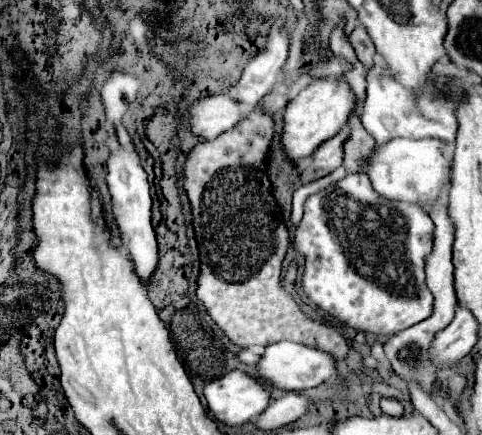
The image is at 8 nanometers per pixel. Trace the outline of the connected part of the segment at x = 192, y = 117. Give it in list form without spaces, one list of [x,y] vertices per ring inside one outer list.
[[[207,95],[187,107],[189,131],[201,139],[215,139],[221,131],[235,127],[243,119],[243,109],[229,95]]]

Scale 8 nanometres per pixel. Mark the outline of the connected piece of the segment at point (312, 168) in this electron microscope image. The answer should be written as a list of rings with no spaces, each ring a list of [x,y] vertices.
[[[341,129],[341,133],[337,133],[335,137],[327,139],[323,145],[317,147],[317,151],[313,153],[313,161],[309,163],[309,167],[305,167],[301,171],[301,183],[311,183],[317,181],[329,173],[333,173],[339,165],[341,165],[341,155],[343,155],[343,141],[347,139],[349,129]]]

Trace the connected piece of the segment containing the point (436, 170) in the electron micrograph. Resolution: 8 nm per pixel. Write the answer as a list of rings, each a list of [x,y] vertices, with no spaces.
[[[391,139],[363,157],[361,171],[369,177],[373,189],[387,199],[407,199],[421,207],[433,205],[439,199],[439,191],[449,179],[449,157],[443,155],[443,145],[437,139]]]

